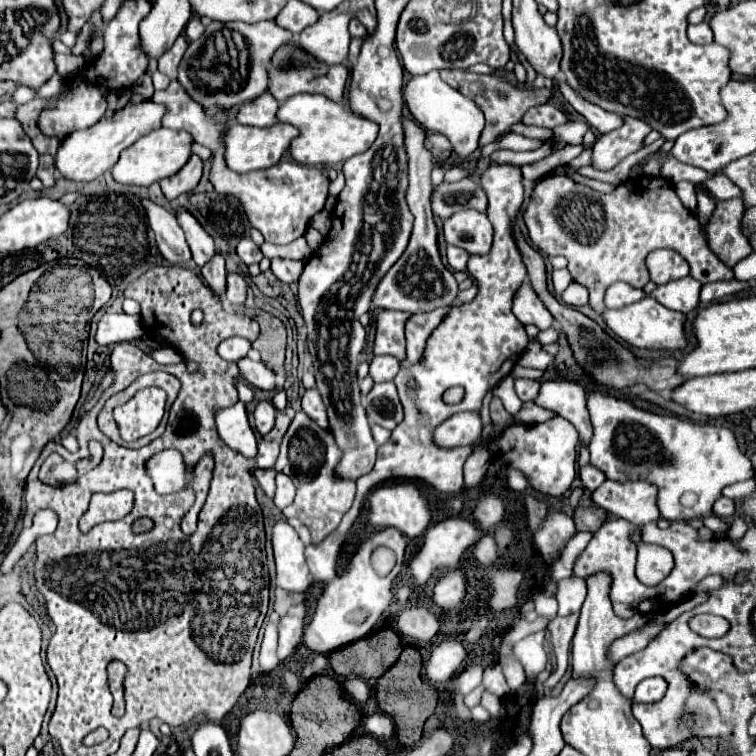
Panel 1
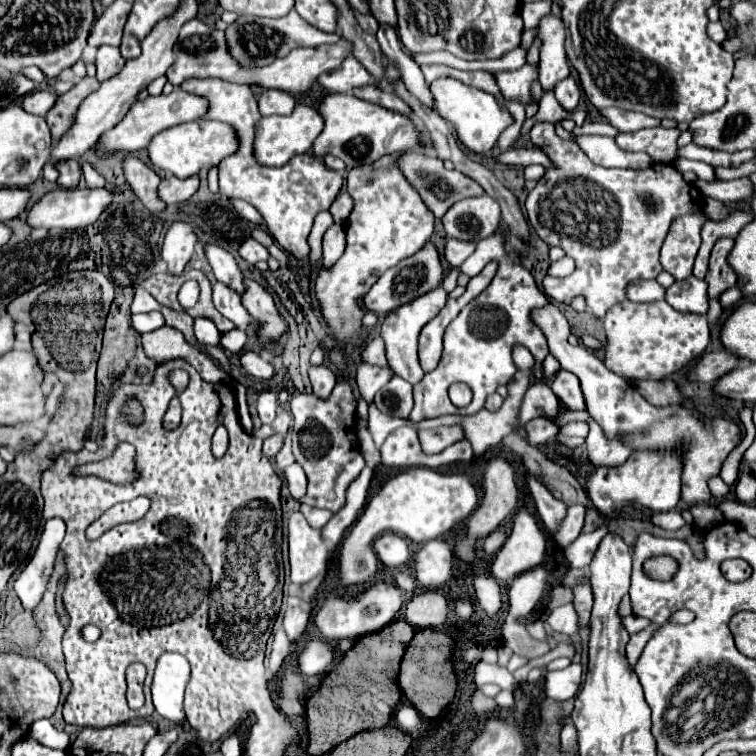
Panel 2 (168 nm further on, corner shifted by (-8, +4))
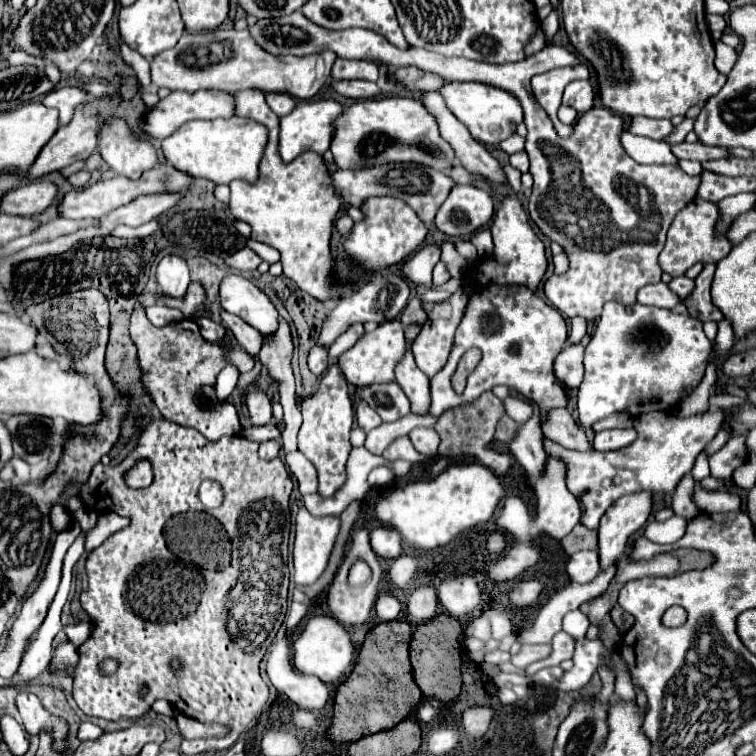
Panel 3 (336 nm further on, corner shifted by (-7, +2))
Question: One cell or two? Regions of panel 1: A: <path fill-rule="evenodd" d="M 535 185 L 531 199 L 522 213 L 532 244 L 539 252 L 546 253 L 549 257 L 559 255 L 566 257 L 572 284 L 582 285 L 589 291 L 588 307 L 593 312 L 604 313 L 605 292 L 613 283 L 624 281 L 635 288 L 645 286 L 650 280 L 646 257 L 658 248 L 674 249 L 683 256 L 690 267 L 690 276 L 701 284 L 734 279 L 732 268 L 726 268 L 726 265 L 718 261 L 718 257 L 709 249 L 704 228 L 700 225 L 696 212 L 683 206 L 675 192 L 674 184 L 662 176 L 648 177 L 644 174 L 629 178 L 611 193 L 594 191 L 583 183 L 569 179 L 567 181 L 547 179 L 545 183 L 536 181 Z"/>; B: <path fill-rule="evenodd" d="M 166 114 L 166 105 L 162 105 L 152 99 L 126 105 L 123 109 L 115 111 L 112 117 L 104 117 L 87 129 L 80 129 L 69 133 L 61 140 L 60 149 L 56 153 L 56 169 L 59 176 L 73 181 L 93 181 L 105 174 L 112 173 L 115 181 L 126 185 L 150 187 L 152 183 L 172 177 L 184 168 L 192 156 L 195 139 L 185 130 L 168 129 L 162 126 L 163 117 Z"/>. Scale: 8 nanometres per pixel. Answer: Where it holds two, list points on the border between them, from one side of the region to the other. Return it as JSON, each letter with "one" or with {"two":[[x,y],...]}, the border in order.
{"A":"one","B":{"two":[[161,125],[159,128],[144,134],[130,144],[118,156],[110,171]]}}

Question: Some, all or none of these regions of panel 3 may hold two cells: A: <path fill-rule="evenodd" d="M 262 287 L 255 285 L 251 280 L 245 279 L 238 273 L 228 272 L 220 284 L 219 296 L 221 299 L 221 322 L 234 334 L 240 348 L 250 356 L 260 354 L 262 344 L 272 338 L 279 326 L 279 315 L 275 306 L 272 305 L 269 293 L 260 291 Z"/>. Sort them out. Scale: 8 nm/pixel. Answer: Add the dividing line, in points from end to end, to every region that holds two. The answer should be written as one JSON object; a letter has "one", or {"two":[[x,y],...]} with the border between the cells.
{"A":{"two":[[223,310],[239,316],[253,326],[264,340]]}}

